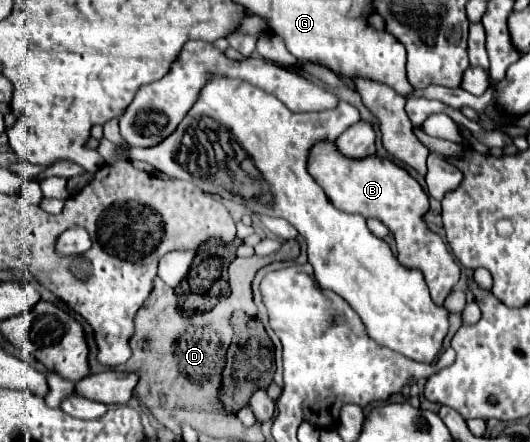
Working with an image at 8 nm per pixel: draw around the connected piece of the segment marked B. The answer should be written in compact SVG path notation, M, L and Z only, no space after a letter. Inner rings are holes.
M318 141L310 149L308 171L310 175L314 175L316 183L326 191L326 195L338 209L348 213L360 213L366 219L376 217L386 223L386 227L396 237L398 261L404 267L420 269L430 289L432 301L436 305L444 303L444 299L460 279L460 265L448 251L444 241L436 233L432 233L422 221L422 215L428 211L428 195L404 167L380 155L368 155L362 159L344 157L334 143Z

